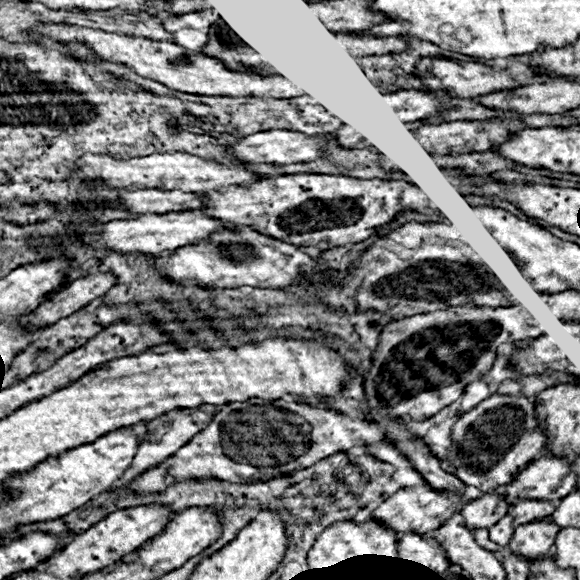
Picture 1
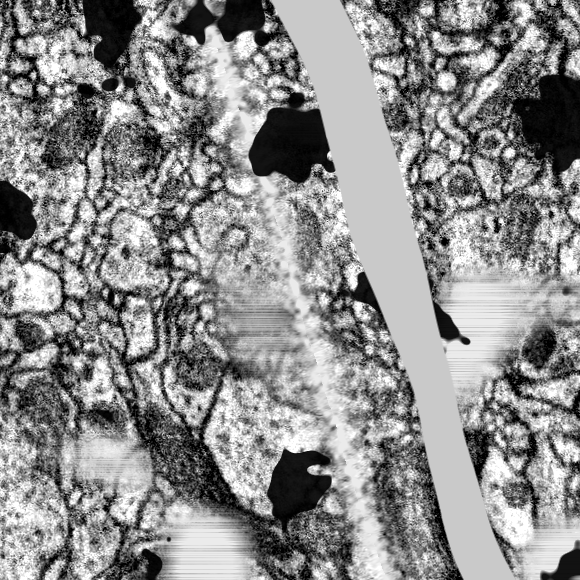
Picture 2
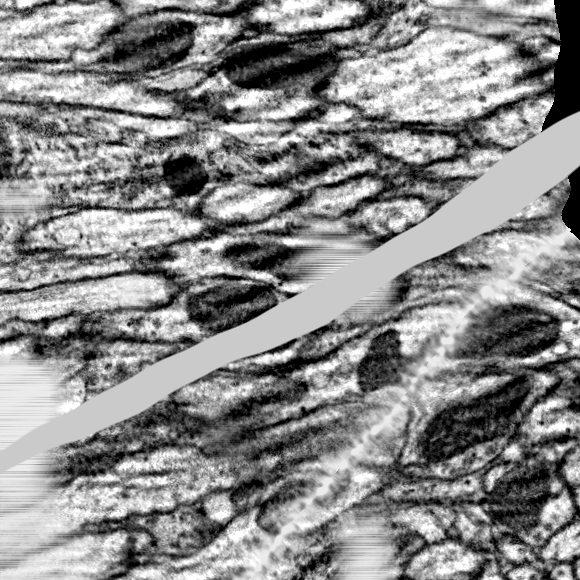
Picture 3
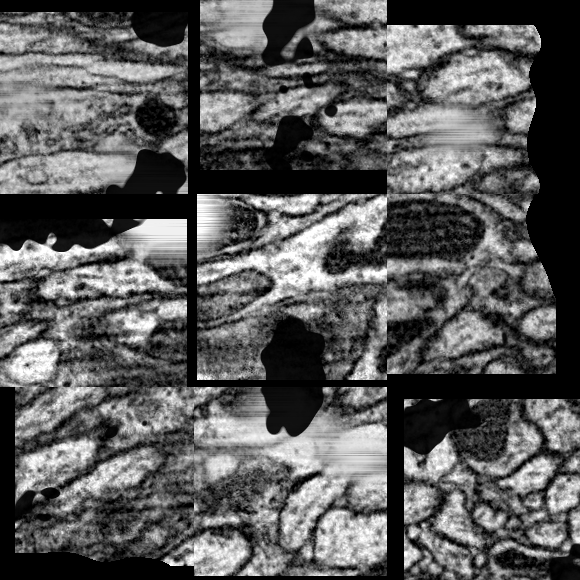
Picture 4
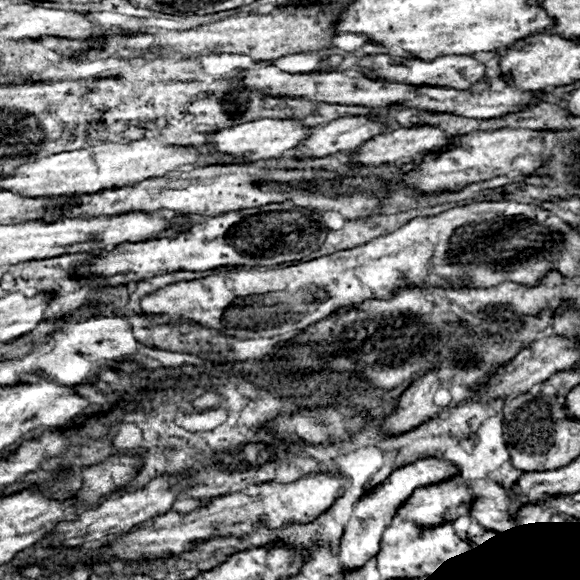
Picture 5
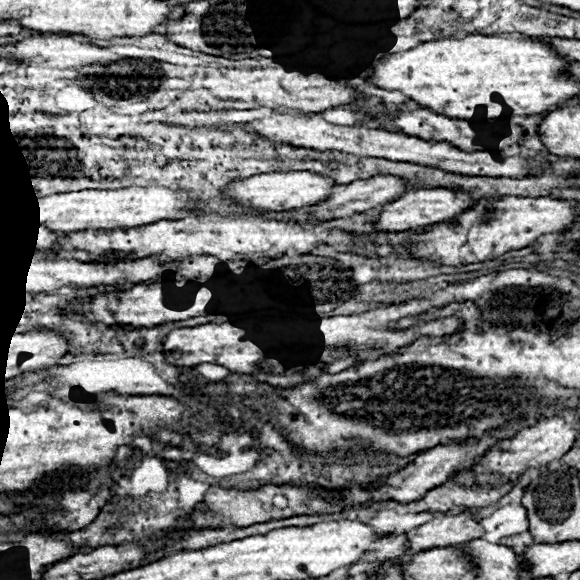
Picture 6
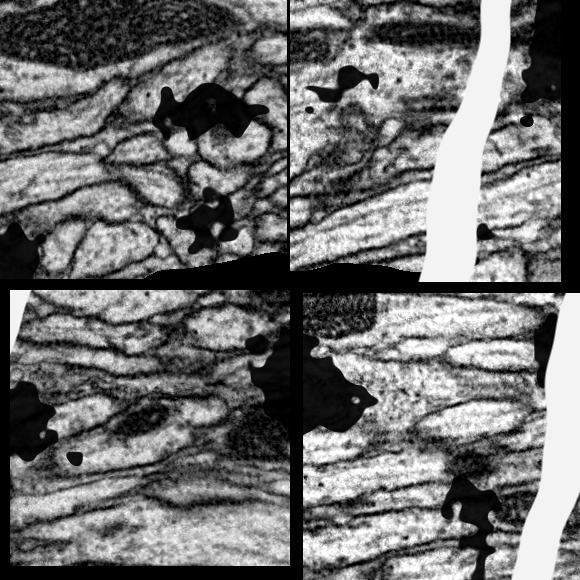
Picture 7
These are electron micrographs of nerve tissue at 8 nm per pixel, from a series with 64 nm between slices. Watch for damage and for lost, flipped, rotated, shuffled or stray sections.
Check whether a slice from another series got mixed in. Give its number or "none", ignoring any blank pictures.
2

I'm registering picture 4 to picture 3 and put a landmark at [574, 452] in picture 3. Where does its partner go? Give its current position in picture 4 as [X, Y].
[501, 359]

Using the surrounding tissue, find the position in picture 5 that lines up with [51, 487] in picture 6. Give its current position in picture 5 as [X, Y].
[31, 455]

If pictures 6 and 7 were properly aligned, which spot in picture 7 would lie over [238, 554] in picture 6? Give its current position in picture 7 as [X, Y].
[488, 197]

